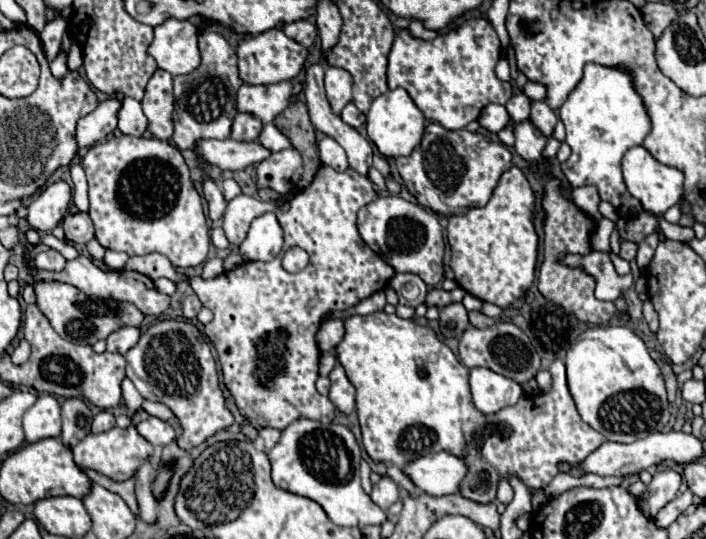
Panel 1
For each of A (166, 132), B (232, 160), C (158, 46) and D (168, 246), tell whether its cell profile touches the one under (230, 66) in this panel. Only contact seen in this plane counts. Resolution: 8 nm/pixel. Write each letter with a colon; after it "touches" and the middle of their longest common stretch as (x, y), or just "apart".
A: touches (174, 107)
B: touches (209, 138)
C: touches (200, 59)
D: touches (178, 148)

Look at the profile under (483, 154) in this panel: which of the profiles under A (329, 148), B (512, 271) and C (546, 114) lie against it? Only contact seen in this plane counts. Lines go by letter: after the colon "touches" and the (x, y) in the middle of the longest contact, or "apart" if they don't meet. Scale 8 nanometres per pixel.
A: apart
B: touches (489, 197)
C: apart

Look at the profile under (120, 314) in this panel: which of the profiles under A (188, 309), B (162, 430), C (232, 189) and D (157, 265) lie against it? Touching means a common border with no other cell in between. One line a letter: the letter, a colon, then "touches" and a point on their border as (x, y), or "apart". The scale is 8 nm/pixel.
A: apart
B: apart
C: apart
D: apart

